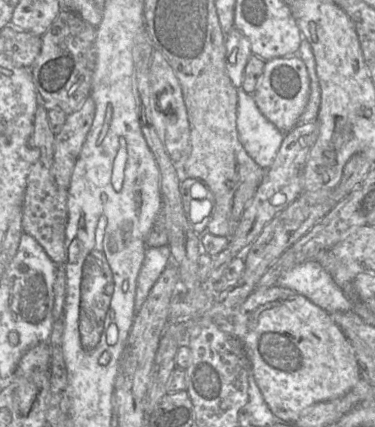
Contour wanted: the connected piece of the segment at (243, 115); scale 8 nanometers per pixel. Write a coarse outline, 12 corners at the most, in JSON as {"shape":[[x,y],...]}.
{"shape":[[238,89],[237,133],[268,170],[285,134]]}

